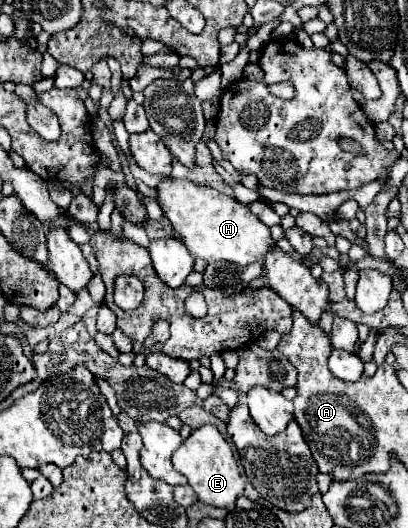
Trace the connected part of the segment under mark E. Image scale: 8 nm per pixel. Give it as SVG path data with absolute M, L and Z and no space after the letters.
M204 424L196 428L182 446L172 454L174 470L178 470L182 476L186 476L188 484L196 492L198 500L210 506L222 506L232 510L236 506L236 498L244 492L244 480L238 472L238 464L234 460L230 444L224 440L224 436L218 432L216 426Z

